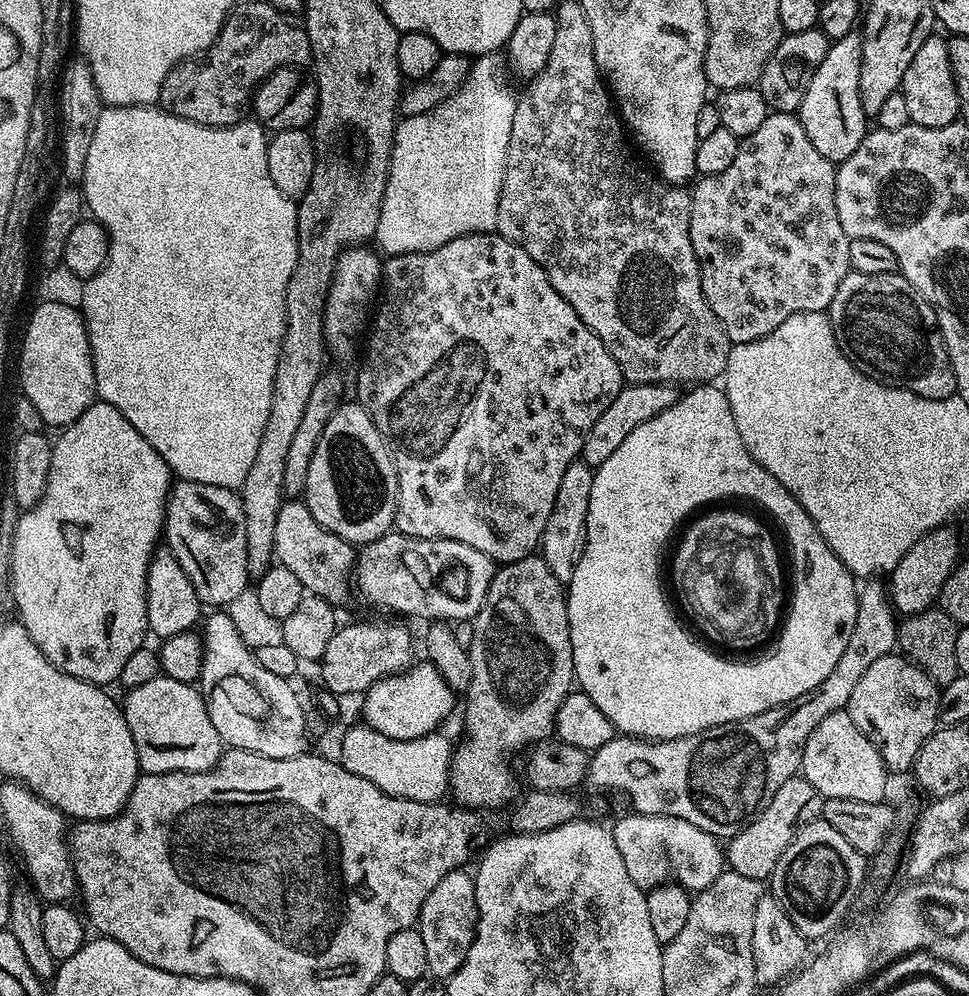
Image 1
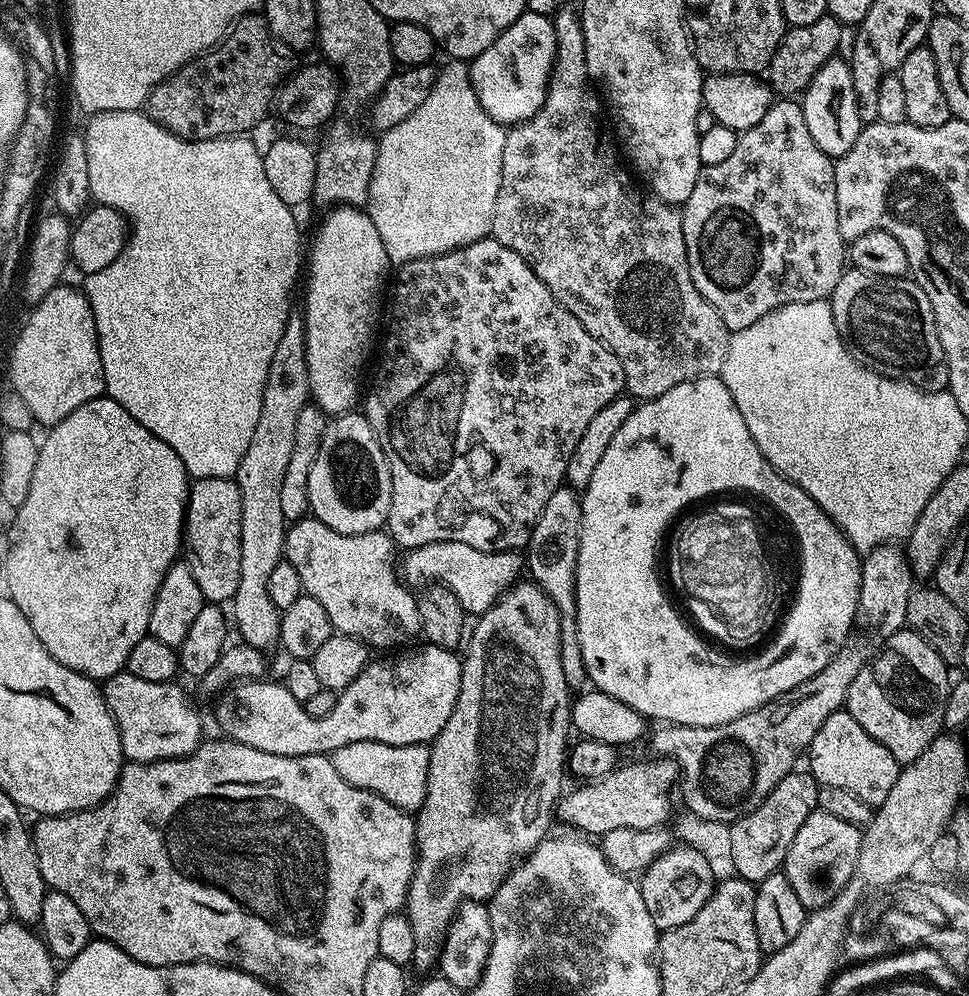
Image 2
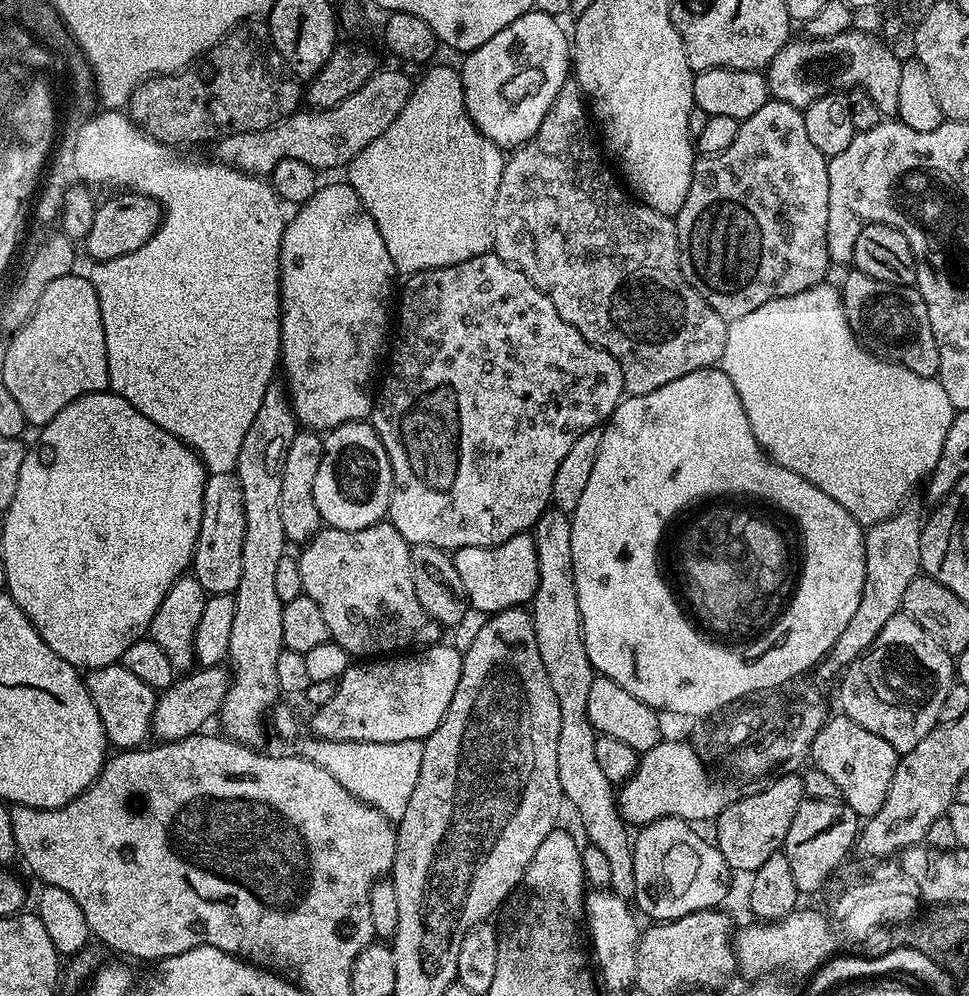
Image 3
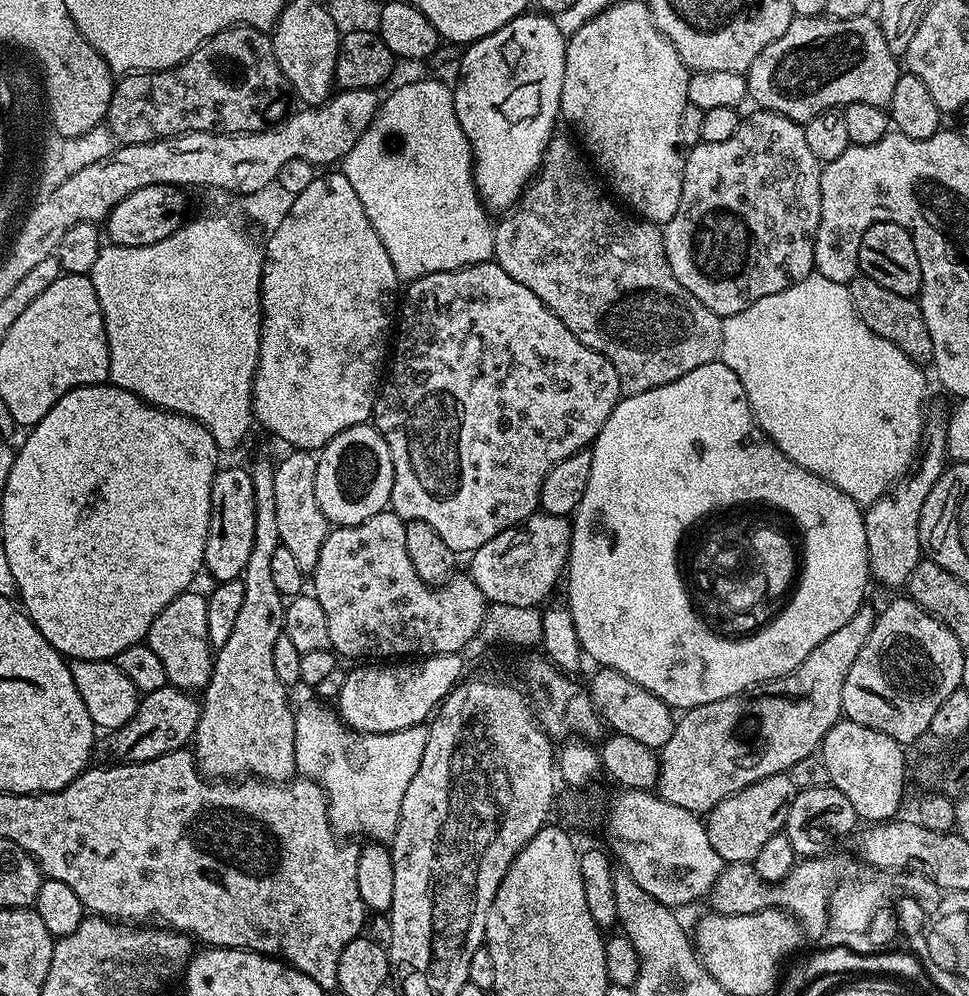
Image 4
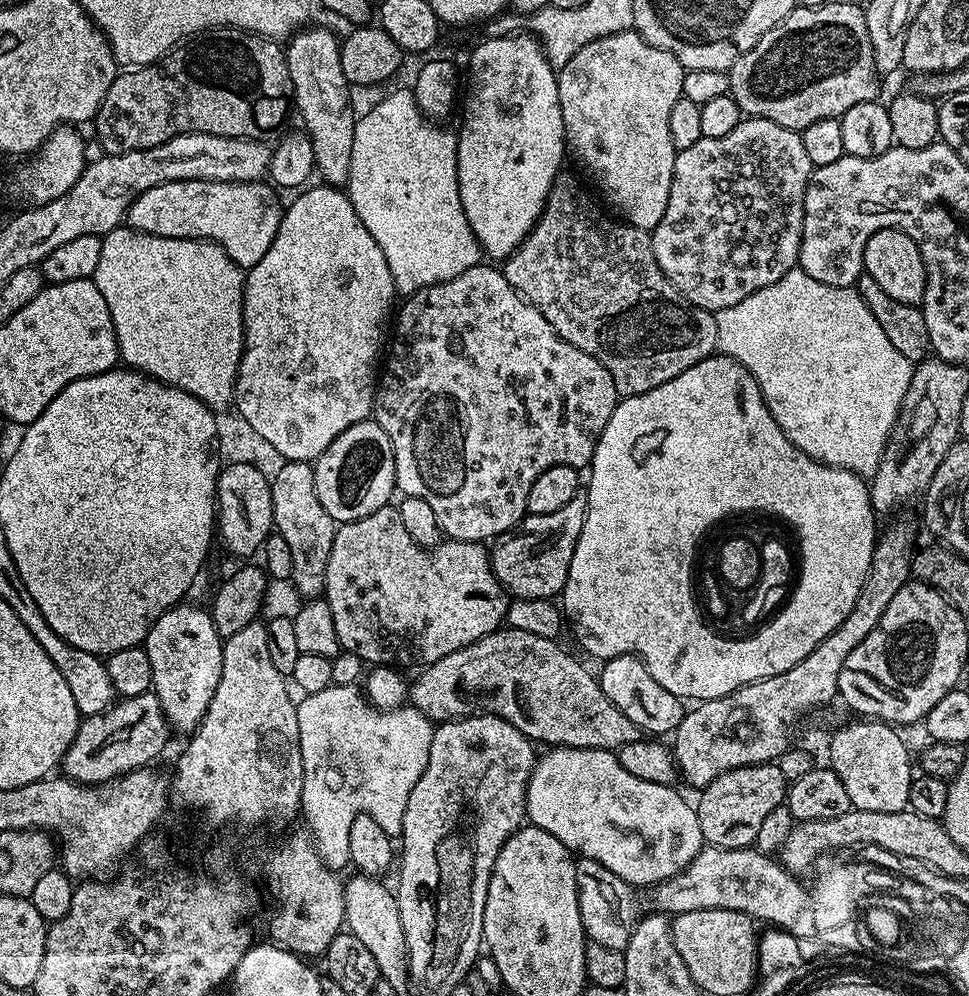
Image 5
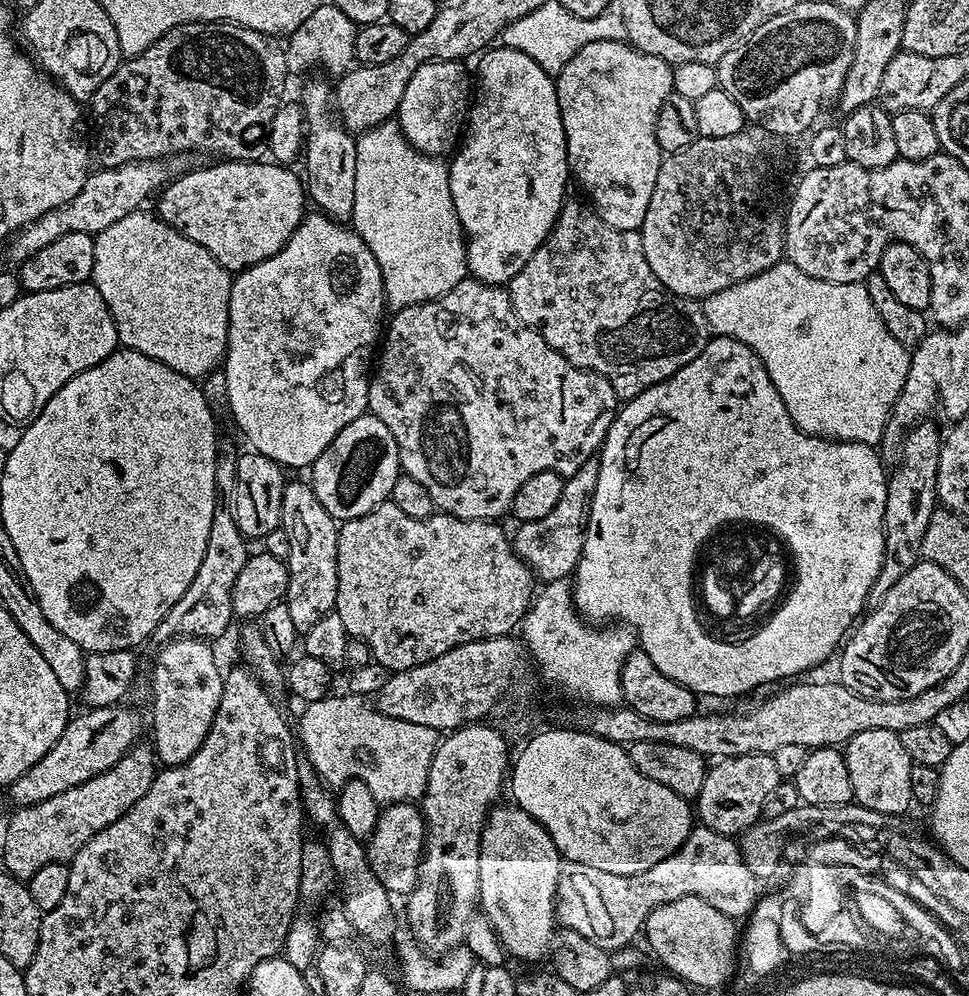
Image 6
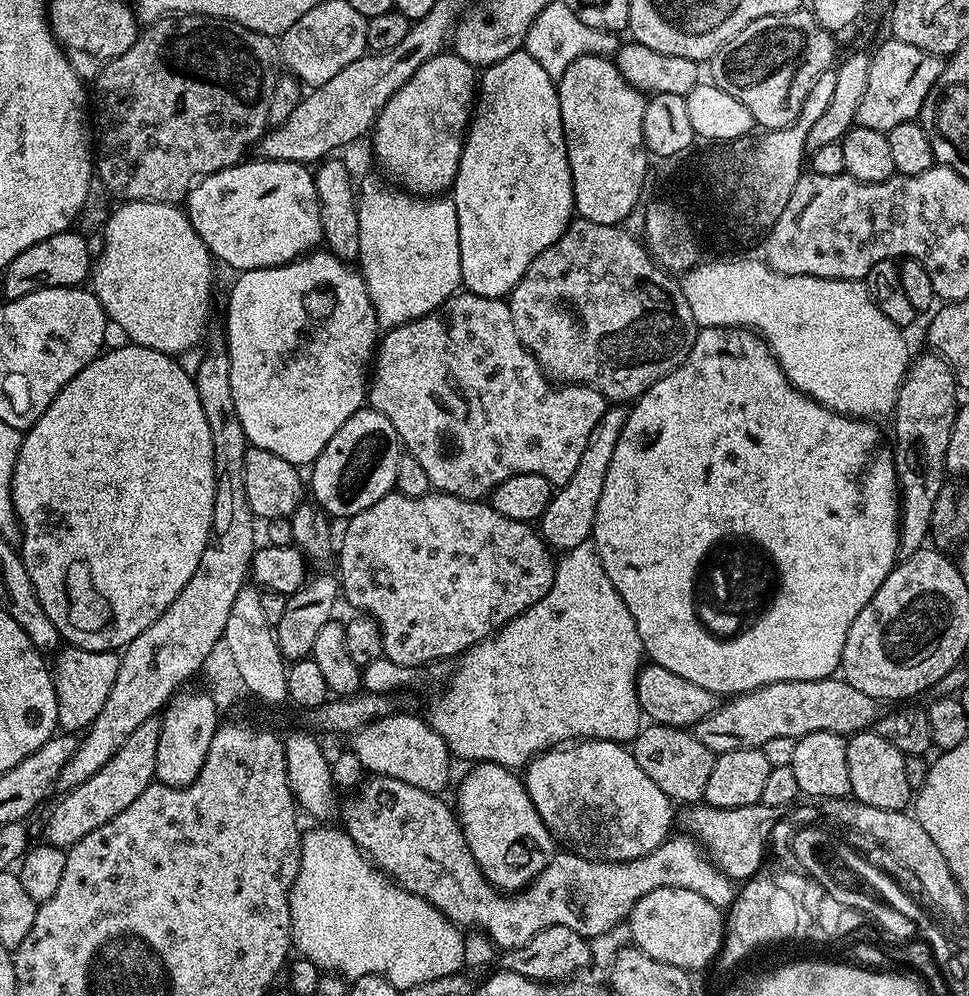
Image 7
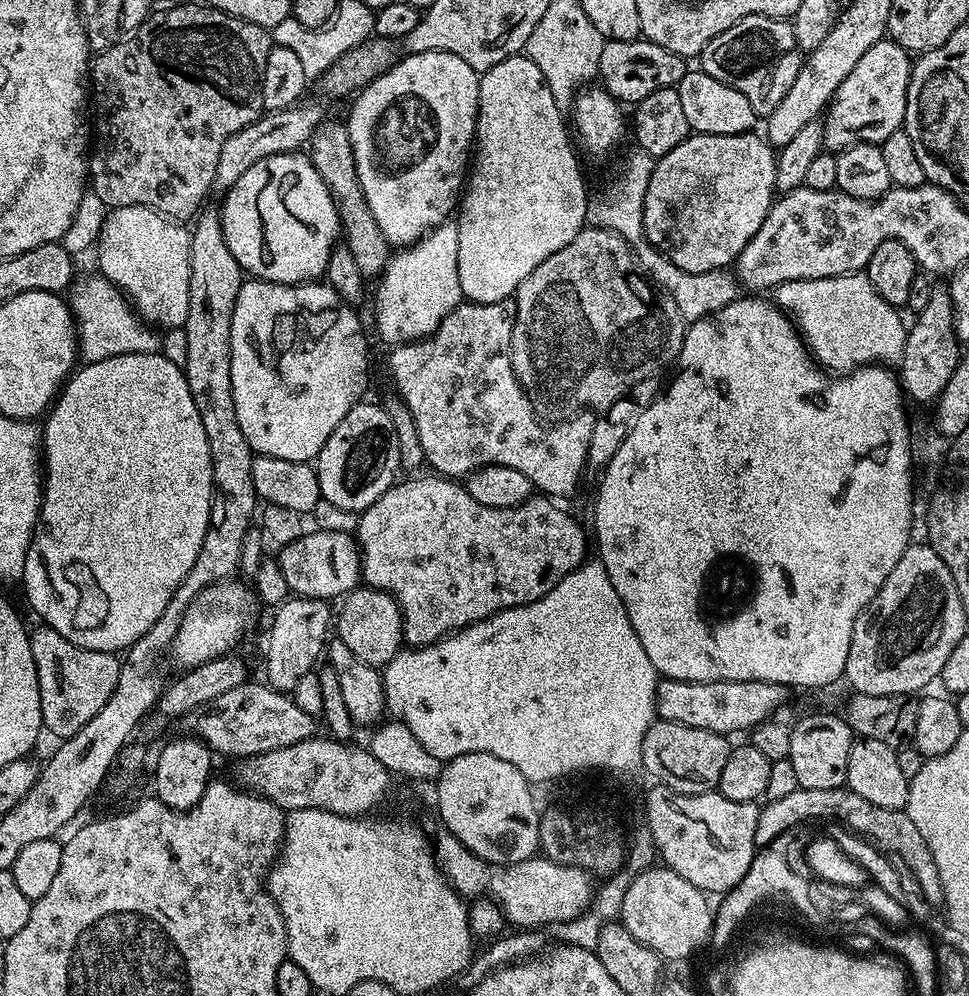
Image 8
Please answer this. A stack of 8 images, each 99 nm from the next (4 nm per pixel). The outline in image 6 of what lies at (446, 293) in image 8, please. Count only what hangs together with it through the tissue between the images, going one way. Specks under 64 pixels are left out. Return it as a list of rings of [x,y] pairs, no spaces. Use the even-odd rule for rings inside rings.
[[[395,119],[359,133],[356,136],[356,157],[354,214],[350,227],[360,235],[362,242],[366,242],[366,246],[370,246],[374,262],[378,262],[378,270],[382,270],[387,307],[399,310],[430,302],[454,290],[454,286],[469,275],[468,245],[450,194],[448,164],[443,159],[418,151],[406,139]]]

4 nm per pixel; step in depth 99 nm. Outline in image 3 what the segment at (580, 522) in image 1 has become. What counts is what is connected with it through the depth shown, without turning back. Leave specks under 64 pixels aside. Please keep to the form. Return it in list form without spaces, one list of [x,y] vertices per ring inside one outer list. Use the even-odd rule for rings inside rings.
[[[549,507],[538,518],[534,529],[538,550],[538,590],[534,594],[530,611],[534,622],[534,634],[538,642],[538,654],[542,654],[542,666],[550,674],[550,686],[558,697],[562,714],[562,730],[558,730],[558,782],[564,791],[564,799],[576,807],[580,824],[588,835],[587,843],[606,854],[610,866],[608,884],[617,896],[632,898],[636,895],[634,882],[634,858],[629,825],[620,814],[617,789],[598,767],[594,754],[597,733],[592,729],[590,714],[586,714],[586,701],[590,694],[590,682],[594,669],[586,654],[584,627],[578,610],[578,590],[574,586],[574,554],[570,554],[569,513]]]

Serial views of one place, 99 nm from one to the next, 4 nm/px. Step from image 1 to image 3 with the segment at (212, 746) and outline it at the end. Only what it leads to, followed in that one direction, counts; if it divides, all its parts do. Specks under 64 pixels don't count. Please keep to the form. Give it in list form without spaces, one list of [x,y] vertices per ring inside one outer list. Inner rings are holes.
[[[123,662],[91,669],[84,676],[84,685],[90,698],[94,698],[94,706],[98,706],[98,718],[102,718],[108,743],[113,749],[139,748],[147,741],[144,739],[149,739],[156,709],[157,689],[146,686],[146,682],[130,674]]]

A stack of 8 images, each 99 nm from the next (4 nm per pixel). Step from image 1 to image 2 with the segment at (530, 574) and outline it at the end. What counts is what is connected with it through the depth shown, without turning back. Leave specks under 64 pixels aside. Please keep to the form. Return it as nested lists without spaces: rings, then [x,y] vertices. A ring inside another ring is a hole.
[[[517,582],[501,596],[500,600],[490,610],[478,617],[474,638],[471,639],[470,648],[462,656],[460,669],[462,682],[458,690],[458,702],[446,718],[446,726],[431,741],[430,770],[426,778],[426,798],[422,806],[415,813],[416,822],[416,869],[412,881],[408,884],[408,902],[406,915],[414,932],[414,954],[412,964],[415,967],[428,968],[440,959],[440,945],[444,942],[444,935],[452,925],[461,904],[465,900],[478,900],[487,902],[498,890],[498,886],[508,877],[514,865],[521,858],[536,849],[549,835],[548,827],[554,824],[554,813],[565,791],[564,776],[566,777],[566,753],[570,748],[568,732],[572,728],[572,701],[570,689],[566,682],[566,674],[562,674],[562,658],[560,657],[560,615],[550,602],[550,598],[535,582]]]

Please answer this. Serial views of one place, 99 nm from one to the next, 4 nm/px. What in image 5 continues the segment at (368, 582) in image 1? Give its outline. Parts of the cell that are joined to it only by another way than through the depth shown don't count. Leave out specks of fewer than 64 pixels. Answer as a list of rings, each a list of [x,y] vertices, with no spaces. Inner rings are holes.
[[[581,494],[570,498],[570,502],[566,502],[562,510],[554,510],[554,514],[525,515],[520,523],[491,541],[492,572],[509,597],[551,601],[563,593],[570,558],[574,558],[574,546],[578,546],[587,509],[588,497]]]

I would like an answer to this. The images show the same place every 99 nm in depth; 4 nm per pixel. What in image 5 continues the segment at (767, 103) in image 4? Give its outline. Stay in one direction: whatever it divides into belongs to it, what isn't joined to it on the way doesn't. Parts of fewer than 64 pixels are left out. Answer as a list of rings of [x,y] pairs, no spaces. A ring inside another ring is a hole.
[[[825,2],[817,8],[796,7],[786,18],[782,18],[782,22],[778,22],[778,26],[774,26],[774,30],[762,34],[762,38],[758,38],[758,42],[754,42],[754,46],[746,50],[746,54],[742,54],[738,62],[734,62],[734,66],[728,69],[727,74],[729,93],[738,102],[740,111],[745,117],[766,118],[770,122],[778,122],[778,126],[786,126],[798,133],[803,132],[806,126],[810,126],[810,122],[818,122],[822,118],[839,118],[846,110],[850,110],[850,106],[858,106],[858,102],[870,102],[881,95],[879,92],[882,80],[876,70],[874,46],[870,46],[870,33],[866,30],[864,8],[856,4]]]

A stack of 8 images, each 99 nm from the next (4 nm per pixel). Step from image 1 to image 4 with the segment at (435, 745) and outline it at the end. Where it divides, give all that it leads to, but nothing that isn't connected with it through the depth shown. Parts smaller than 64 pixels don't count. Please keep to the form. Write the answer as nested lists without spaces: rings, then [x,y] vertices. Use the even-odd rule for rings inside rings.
[[[327,703],[304,704],[295,709],[294,750],[296,751],[296,771],[305,780],[313,780],[328,798],[328,823],[333,832],[344,838],[352,838],[355,832],[365,832],[373,841],[391,845],[398,830],[398,818],[402,810],[402,797],[418,766],[422,766],[422,754],[426,750],[428,729],[424,724],[415,724],[406,730],[394,730],[374,734],[359,732],[344,723]]]

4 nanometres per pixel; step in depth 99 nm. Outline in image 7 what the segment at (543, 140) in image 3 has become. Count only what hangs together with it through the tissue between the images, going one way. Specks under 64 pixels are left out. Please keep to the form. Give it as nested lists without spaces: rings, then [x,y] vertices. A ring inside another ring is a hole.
[[[579,218],[573,219],[567,230],[564,231],[564,236],[558,238],[558,242],[554,242],[554,246],[542,250],[542,254],[538,254],[538,258],[534,258],[534,262],[530,262],[526,274],[512,287],[506,300],[510,318],[514,318],[514,330],[518,330],[518,338],[522,342],[522,346],[526,346],[528,353],[540,363],[541,370],[549,380],[565,384],[589,384],[594,390],[601,392],[604,399],[609,402],[639,400],[646,389],[654,386],[654,382],[658,382],[666,374],[674,371],[679,364],[686,362],[698,331],[698,325],[694,322],[694,313],[690,310],[690,302],[686,302],[679,283],[665,275],[656,261],[652,259],[647,247],[637,237],[636,241],[631,235],[635,236],[624,226],[599,224]]]

